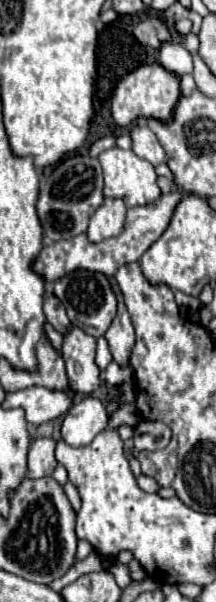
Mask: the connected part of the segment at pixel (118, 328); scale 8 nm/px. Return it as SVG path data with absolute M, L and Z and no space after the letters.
M110 277L110 283L116 291L116 297L118 297L118 313L116 313L116 317L114 317L110 329L106 331L104 337L108 341L108 347L110 347L110 353L112 353L114 361L120 367L128 367L130 365L130 349L134 349L134 327L130 323L126 305L122 301L122 293L118 291L118 285L116 285L114 277Z

